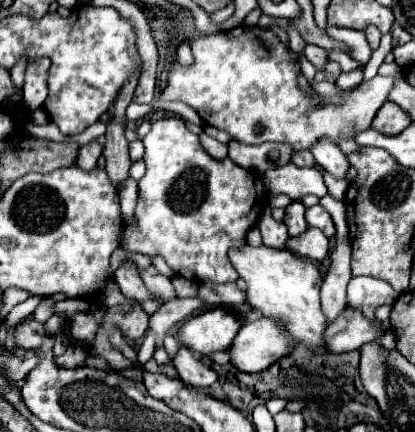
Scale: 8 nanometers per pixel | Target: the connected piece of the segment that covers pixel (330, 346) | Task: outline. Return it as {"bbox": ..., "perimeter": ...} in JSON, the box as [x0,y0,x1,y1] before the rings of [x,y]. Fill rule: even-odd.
{"bbox":[325,308,375,354],"perimeter":[[[345,308],[343,314],[325,328],[325,352],[339,354],[361,348],[367,342],[375,340],[375,328],[371,322],[355,308]]]}

